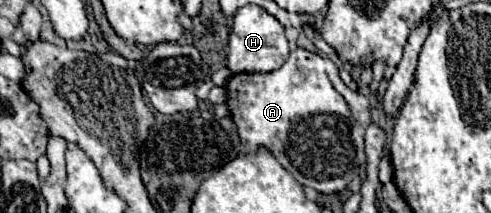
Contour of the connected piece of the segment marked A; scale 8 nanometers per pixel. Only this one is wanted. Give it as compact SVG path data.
M291 51L283 67L271 73L237 73L227 81L227 105L231 119L237 127L237 135L243 147L253 153L257 147L267 147L273 157L303 185L313 187L319 193L343 191L349 181L359 173L359 165L365 161L363 133L365 127L357 125L347 101L333 89L327 75L327 59L305 51Z

